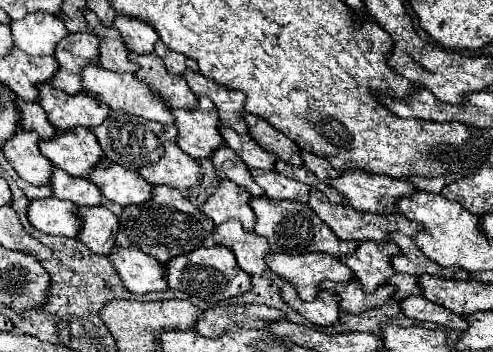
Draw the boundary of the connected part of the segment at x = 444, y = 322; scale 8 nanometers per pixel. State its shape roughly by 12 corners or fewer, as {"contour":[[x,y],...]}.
{"contour":[[424,296],[400,302],[412,320],[434,322],[450,330],[466,330],[462,316]]}

